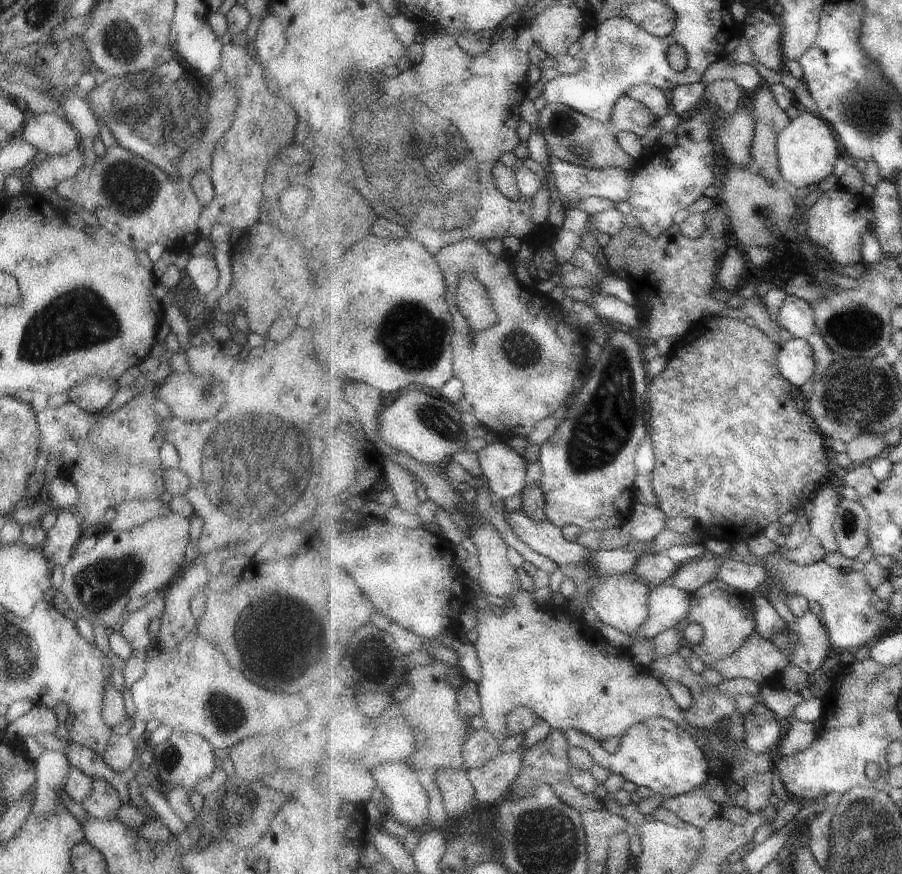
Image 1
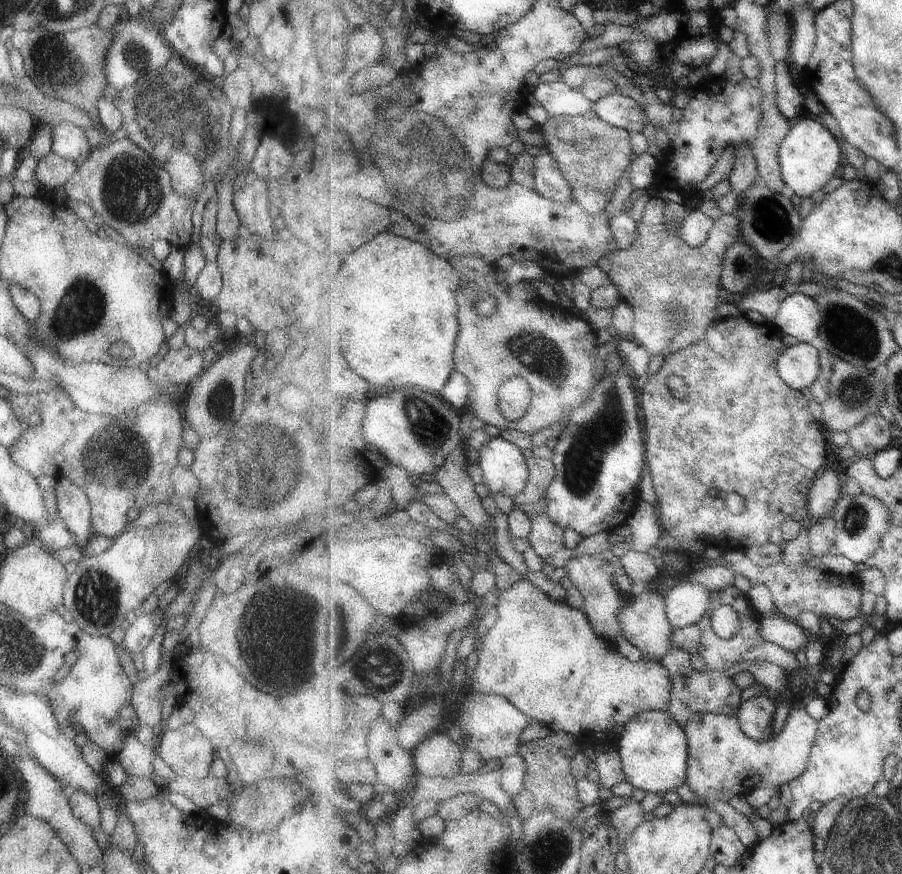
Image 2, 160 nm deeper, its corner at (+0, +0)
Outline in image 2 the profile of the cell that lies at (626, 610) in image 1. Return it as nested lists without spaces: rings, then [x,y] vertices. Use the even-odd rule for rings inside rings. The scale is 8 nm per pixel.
[[[645,590],[638,596],[633,595],[632,601],[620,610],[619,620],[623,629],[622,634],[631,644],[641,649],[643,656],[661,662],[662,658],[675,648],[673,638],[676,628],[667,616],[663,594]]]

